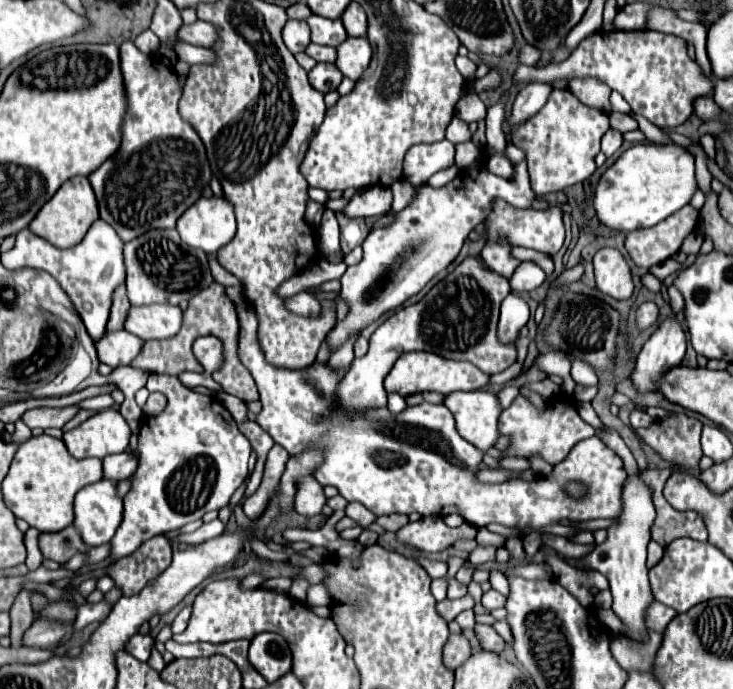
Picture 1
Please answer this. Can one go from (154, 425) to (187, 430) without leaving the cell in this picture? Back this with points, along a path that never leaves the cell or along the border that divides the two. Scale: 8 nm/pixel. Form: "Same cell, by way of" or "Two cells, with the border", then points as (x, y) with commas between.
Same cell, by way of (156, 434), (164, 440)

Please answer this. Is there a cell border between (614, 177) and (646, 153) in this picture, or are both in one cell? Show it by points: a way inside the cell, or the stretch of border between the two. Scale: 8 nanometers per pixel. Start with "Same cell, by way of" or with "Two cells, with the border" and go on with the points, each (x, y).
Same cell, by way of (636, 172)

